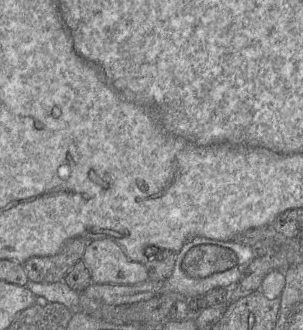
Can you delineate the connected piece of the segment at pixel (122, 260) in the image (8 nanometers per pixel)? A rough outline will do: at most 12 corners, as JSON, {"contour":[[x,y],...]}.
{"contour":[[109,238],[91,240],[82,260],[92,283],[148,280]]}

